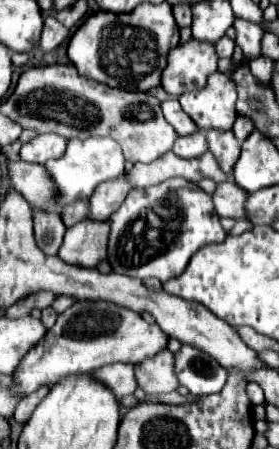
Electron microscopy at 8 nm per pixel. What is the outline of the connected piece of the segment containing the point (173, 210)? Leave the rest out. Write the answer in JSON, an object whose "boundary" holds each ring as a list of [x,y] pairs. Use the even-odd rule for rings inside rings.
{"boundary":[[[171,177],[161,185],[129,191],[123,205],[109,217],[109,263],[115,273],[129,277],[157,277],[161,283],[181,275],[191,255],[207,243],[221,243],[227,233],[213,209],[213,199],[197,183]],[[137,241],[137,267],[135,267]]]}

